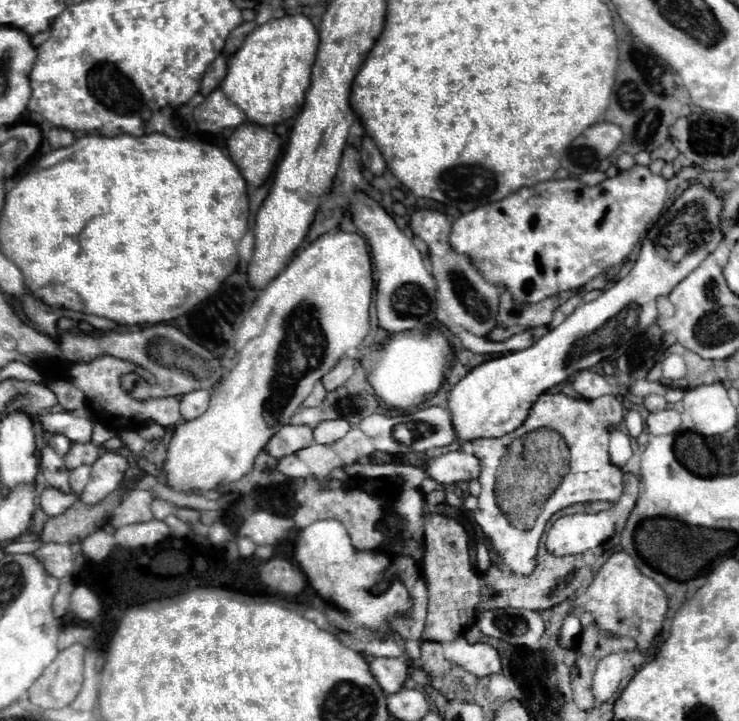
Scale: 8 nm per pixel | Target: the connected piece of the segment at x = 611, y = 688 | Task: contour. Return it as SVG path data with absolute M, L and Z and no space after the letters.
M609 654L605 656L595 670L593 676L593 696L597 702L607 702L619 688L621 680L625 674L625 666L623 666L623 656L621 654Z

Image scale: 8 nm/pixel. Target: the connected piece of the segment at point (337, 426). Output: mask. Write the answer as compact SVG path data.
M339 418L339 420L327 420L327 422L321 422L315 430L313 430L313 438L317 444L335 444L339 438L343 438L347 432L351 430L349 422Z

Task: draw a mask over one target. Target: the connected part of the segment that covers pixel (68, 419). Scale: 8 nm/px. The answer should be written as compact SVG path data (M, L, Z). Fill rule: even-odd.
M65 410L41 414L41 424L47 432L63 434L71 442L89 442L89 436L91 436L91 422Z

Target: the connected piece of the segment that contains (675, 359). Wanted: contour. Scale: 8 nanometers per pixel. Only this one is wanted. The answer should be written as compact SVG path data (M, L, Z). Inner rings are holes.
M667 354L661 360L661 368L663 368L663 376L669 380L679 380L685 376L685 362L679 354Z

